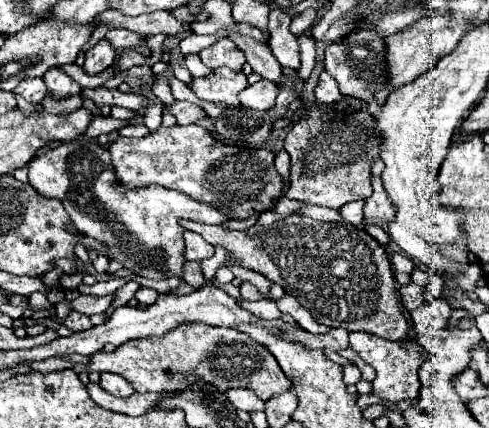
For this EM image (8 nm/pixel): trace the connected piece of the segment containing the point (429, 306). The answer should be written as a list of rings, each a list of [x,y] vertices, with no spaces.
[[[424,301],[420,309],[414,309],[410,313],[412,317],[412,329],[416,335],[438,335],[444,329],[450,329],[450,317],[452,309],[446,301]]]

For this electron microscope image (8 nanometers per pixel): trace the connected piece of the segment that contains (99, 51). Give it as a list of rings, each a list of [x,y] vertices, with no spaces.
[[[104,39],[100,41],[96,47],[92,47],[86,53],[86,61],[84,61],[84,71],[88,75],[98,75],[102,71],[106,71],[108,67],[112,67],[116,59],[116,51],[110,47],[110,43]]]

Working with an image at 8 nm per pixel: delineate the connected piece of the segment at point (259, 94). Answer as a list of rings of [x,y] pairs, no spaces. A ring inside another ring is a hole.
[[[260,79],[258,83],[246,87],[240,95],[238,101],[242,107],[254,109],[254,111],[268,111],[270,107],[274,107],[274,99],[278,95],[278,87],[274,87],[274,83],[266,83],[266,79]]]

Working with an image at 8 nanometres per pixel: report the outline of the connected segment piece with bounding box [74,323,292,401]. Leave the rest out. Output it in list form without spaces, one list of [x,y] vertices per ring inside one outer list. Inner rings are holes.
[[[188,323],[178,325],[176,329],[168,331],[160,337],[144,337],[128,341],[112,353],[98,351],[90,357],[90,365],[74,367],[76,373],[116,373],[122,375],[138,393],[148,391],[186,391],[194,389],[198,381],[204,381],[208,387],[216,391],[228,391],[232,387],[252,389],[258,393],[260,399],[268,401],[284,391],[290,389],[290,379],[280,371],[278,361],[274,355],[250,339],[246,333],[232,331],[226,327],[210,327],[202,323]]]

